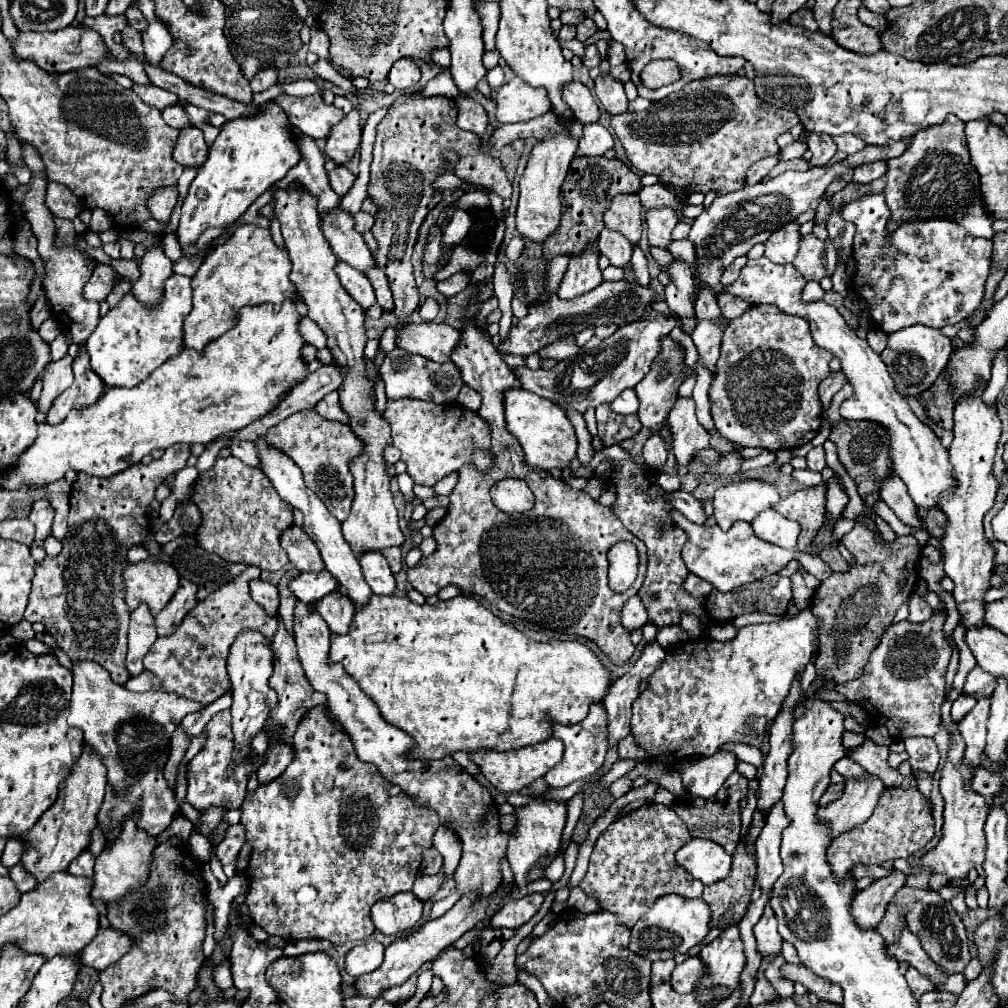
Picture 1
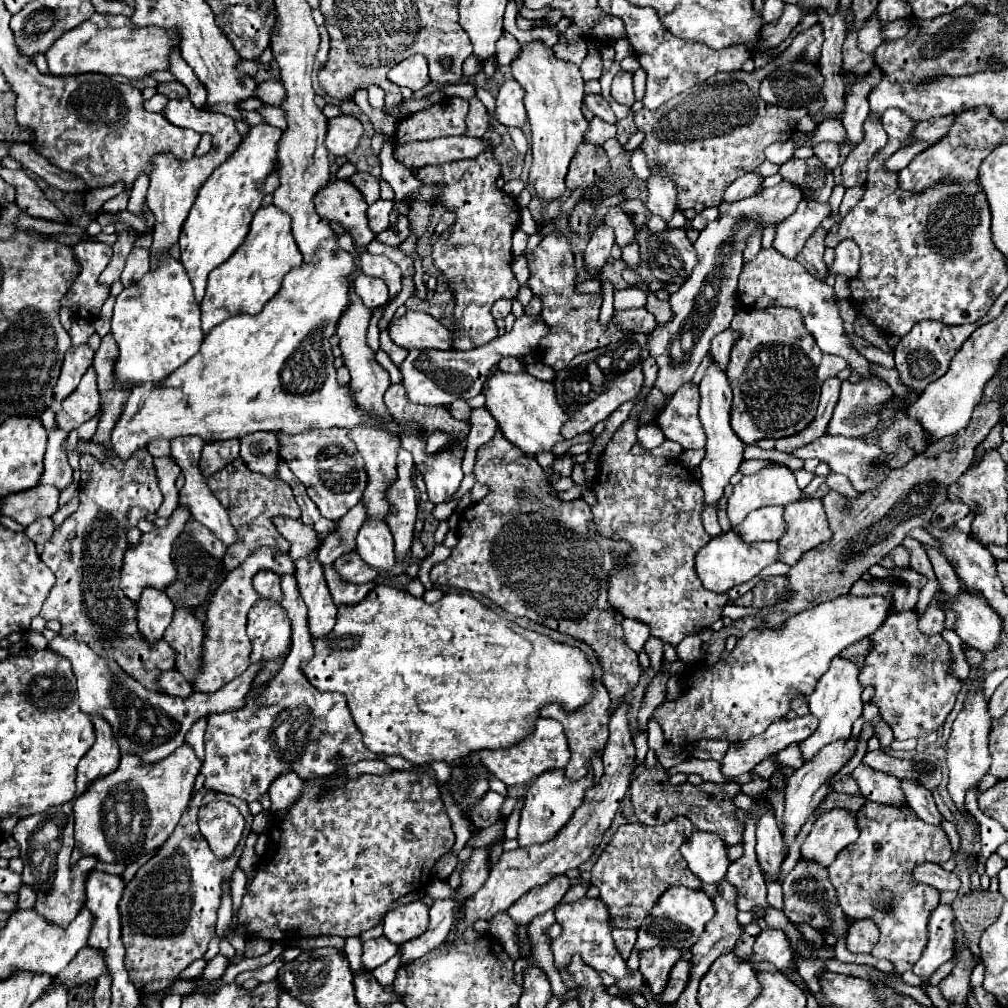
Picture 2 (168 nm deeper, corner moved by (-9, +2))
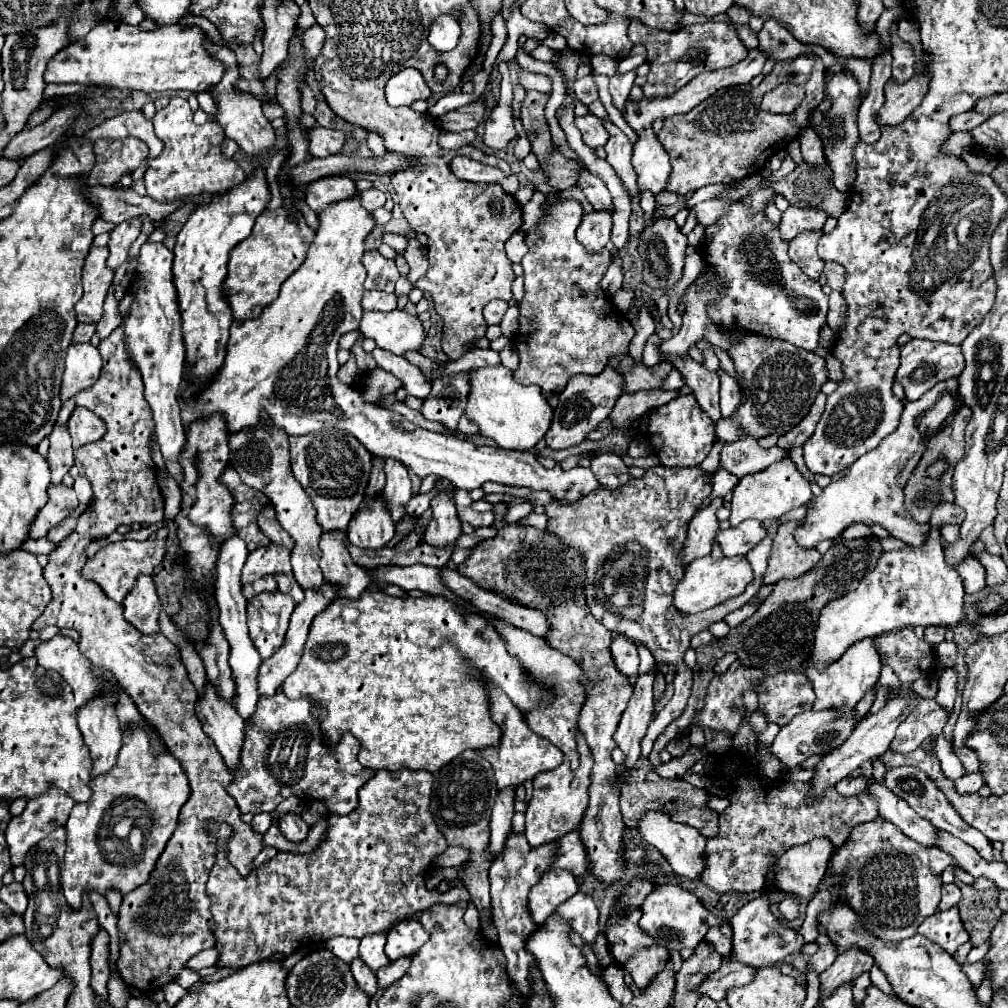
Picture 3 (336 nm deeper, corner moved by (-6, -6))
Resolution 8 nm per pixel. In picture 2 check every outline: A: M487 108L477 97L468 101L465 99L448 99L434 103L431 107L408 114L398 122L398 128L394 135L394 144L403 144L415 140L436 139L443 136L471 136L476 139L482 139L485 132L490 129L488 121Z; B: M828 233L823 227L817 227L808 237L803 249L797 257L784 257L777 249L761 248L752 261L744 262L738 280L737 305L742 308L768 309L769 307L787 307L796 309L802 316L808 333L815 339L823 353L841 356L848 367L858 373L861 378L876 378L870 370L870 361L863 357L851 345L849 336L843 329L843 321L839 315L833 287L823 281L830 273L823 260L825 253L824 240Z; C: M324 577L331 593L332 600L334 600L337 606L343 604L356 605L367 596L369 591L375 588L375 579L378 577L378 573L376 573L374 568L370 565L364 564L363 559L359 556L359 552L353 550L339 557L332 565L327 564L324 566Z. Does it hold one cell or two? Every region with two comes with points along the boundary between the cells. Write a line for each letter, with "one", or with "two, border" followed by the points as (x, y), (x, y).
A: two, border (468, 100), (469, 106), (464, 121), (465, 134)
B: two, border (794, 259), (810, 274), (822, 280)
C: two, border (332, 565), (331, 568), (348, 582), (374, 582)

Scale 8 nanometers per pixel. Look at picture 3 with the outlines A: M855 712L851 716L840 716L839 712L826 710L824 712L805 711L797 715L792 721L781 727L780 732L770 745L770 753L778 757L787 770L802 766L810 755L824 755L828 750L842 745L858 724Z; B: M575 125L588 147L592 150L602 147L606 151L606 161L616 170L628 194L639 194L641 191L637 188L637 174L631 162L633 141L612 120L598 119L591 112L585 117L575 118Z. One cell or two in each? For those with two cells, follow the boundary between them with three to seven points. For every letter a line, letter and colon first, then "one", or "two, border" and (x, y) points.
A: one
B: two, border (601, 119), (600, 123), (608, 136), (603, 148)

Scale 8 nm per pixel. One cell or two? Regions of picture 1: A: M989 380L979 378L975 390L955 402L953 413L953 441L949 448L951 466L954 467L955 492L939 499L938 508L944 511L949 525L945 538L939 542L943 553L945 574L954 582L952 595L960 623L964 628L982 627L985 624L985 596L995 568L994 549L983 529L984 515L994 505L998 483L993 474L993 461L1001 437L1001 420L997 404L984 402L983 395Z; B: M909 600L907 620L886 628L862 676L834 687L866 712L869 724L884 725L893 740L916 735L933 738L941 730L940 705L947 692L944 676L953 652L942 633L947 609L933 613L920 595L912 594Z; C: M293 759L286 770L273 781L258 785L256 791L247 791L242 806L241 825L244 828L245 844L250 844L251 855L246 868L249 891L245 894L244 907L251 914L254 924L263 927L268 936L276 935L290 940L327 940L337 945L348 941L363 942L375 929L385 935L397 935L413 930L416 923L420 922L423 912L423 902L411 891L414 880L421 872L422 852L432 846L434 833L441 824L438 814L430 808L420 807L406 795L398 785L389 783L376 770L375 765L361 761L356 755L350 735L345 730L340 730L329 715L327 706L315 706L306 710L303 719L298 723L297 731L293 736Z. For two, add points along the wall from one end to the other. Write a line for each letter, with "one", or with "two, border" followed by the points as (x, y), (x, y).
A: one
B: two, border (932, 612), (926, 620), (921, 622), (915, 623), (907, 620)
C: two, border (410, 891), (400, 890), (389, 897), (380, 898), (370, 908), (370, 917), (375, 928)

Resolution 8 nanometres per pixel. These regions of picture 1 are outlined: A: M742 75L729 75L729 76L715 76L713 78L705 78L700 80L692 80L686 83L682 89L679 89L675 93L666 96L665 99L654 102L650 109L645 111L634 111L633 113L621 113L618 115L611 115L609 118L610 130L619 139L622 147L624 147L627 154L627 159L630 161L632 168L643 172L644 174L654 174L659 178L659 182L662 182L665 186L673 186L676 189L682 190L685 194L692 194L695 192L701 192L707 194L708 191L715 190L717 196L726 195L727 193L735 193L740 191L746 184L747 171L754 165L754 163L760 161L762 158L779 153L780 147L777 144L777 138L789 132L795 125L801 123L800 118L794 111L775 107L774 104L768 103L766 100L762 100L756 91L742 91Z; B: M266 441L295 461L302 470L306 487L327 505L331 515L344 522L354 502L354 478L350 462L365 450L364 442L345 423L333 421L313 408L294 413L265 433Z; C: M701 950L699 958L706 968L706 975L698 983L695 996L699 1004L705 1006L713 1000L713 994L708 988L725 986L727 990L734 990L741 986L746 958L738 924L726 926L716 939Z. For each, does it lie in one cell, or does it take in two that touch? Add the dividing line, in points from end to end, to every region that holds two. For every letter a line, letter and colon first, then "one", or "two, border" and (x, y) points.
A: one
B: one
C: one

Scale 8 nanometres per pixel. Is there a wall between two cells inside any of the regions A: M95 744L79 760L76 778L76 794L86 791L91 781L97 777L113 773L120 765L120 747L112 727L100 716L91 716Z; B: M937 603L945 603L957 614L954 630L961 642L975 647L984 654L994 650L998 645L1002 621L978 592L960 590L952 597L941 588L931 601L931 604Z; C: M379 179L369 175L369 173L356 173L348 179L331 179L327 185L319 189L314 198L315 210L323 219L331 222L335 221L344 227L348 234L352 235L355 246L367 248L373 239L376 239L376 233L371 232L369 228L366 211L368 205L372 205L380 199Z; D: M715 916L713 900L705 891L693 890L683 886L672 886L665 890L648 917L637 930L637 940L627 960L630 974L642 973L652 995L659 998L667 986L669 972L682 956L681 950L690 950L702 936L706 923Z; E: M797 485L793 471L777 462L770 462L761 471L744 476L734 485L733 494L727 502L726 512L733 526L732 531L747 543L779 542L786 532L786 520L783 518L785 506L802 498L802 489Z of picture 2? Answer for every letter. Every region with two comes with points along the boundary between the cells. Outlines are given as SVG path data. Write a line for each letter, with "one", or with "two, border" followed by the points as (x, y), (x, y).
A: one
B: one
C: two, border (347, 180), (359, 191), (368, 204)
D: two, border (680, 950), (672, 946), (654, 947), (644, 950), (638, 957), (638, 971)
E: two, border (784, 507), (768, 505), (756, 508), (740, 523), (733, 526)

